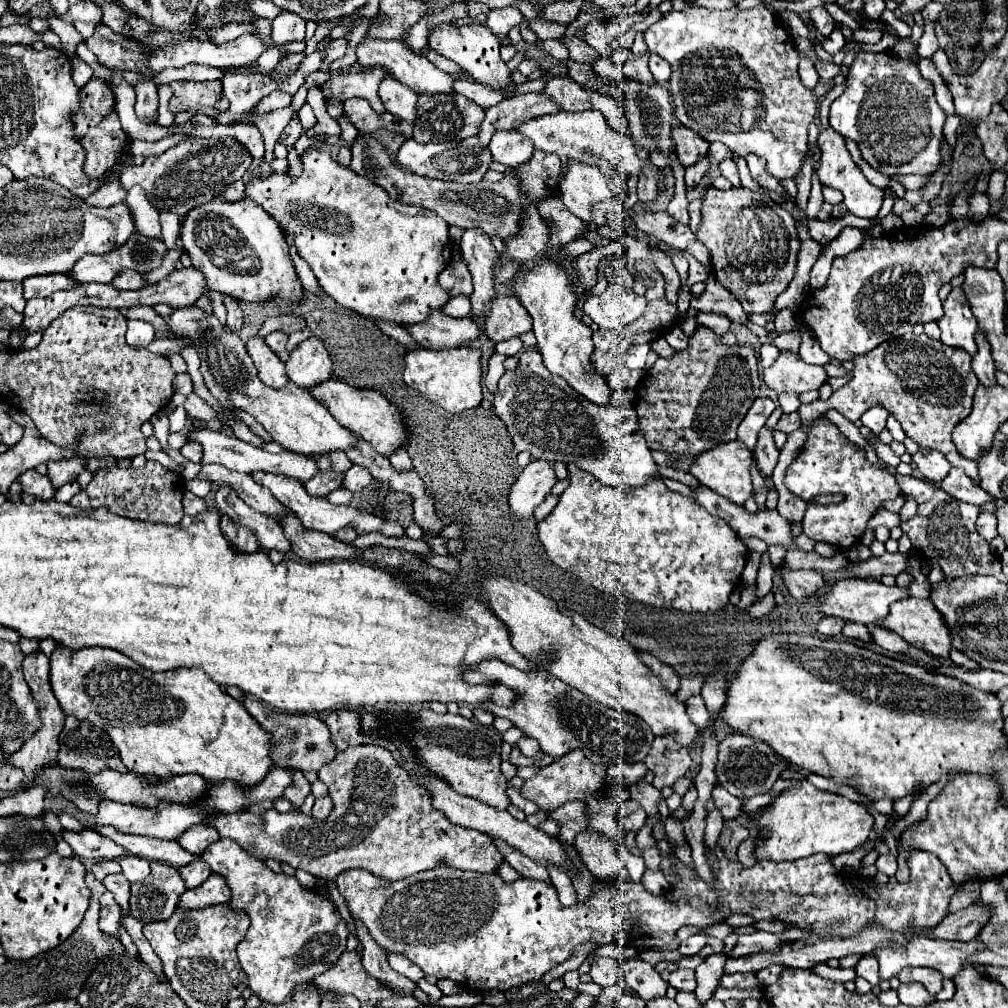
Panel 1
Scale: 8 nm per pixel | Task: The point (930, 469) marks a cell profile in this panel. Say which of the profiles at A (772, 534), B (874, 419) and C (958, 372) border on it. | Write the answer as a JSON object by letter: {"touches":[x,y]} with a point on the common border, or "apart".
{"A":"apart","B":"apart","C":{"touches":[940,453]}}

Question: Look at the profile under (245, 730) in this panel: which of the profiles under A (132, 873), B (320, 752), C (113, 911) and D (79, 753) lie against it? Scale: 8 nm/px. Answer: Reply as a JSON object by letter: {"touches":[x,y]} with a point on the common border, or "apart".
{"A":"apart","B":{"touches":[263,728]},"C":"apart","D":{"touches":[106,733]}}

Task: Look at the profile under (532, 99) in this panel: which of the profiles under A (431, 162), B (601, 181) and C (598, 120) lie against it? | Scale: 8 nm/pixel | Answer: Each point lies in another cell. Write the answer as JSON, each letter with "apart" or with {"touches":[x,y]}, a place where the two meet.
{"A":{"touches":[480,142]},"B":"apart","C":{"touches":[536,117]}}

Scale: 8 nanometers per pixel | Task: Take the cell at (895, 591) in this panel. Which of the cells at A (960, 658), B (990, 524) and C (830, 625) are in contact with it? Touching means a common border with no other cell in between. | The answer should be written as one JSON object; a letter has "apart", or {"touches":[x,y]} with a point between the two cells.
{"A":"apart","B":"apart","C":{"touches":[836,617]}}

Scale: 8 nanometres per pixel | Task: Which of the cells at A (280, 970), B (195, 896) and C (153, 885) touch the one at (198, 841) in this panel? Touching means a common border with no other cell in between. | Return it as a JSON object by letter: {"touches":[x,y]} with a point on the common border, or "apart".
{"A":{"touches":[210,845]},"B":"apart","C":"apart"}

